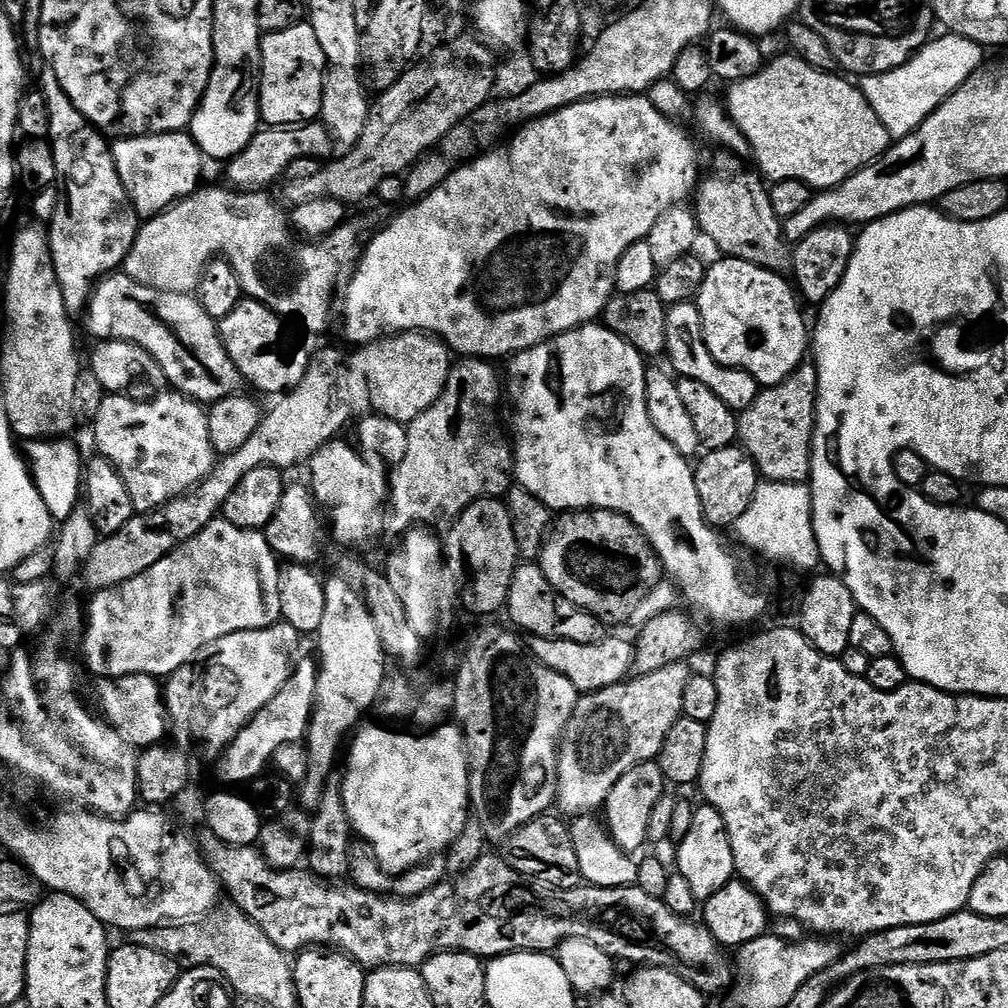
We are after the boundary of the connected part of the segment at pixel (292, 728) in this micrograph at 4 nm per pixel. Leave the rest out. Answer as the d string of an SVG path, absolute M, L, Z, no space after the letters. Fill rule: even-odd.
M297 659L292 677L250 718L248 725L240 729L232 745L220 753L216 764L216 776L224 786L247 786L254 778L265 775L266 769L274 758L274 750L289 742L301 742L308 735L308 726L314 710L314 694L318 690L319 663L315 659Z

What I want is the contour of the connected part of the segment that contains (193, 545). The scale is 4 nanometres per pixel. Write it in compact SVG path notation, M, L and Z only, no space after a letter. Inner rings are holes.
M217 518L206 526L190 542L178 546L162 562L154 562L146 574L138 574L138 578L130 578L130 582L122 582L113 588L107 588L101 592L95 593L91 597L92 601L86 608L86 623L83 625L84 632L84 660L88 663L88 668L100 678L115 678L117 676L129 676L130 674L146 674L157 678L167 678L172 673L177 672L182 666L186 666L196 655L210 642L218 642L218 638L226 638L226 634L238 634L242 630L262 630L269 628L271 624L281 623L282 602L278 598L278 578L280 577L281 565L278 563L278 557L273 552L272 547L266 542L263 531L242 530L222 518Z

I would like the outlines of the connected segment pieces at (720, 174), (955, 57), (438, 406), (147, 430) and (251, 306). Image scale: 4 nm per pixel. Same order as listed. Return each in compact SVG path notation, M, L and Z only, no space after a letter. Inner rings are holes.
M720 150L720 153L716 156L716 161L712 164L712 173L705 175L703 177L702 183L699 185L698 193L696 199L698 198L697 204L694 204L694 211L696 214L696 221L700 223L700 231L705 237L708 236L721 248L723 255L725 257L731 258L733 260L745 260L751 264L756 264L760 268L765 268L771 272L779 272L781 274L788 274L792 271L792 253L794 251L793 245L789 243L787 237L785 236L785 225L782 223L780 216L774 214L774 206L770 206L770 194L768 193L769 185L766 183L765 177L761 175L759 171L753 170L753 172L747 172L738 161L732 156L727 156L727 151Z
M943 34L929 39L920 51L914 53L906 66L898 66L898 70L890 70L886 74L866 76L859 81L858 87L874 106L874 114L882 118L882 126L886 126L893 141L904 139L911 132L917 132L938 110L944 100L949 100L962 85L975 74L976 69L985 63L985 49L968 40L964 36Z
M464 358L458 362L453 363L449 370L448 377L445 379L444 385L441 386L440 393L437 400L429 406L424 412L418 414L416 418L411 420L407 425L406 431L408 437L406 438L406 450L402 454L402 458L390 470L388 476L388 499L386 501L387 507L390 509L390 515L386 520L386 528L390 533L403 534L417 526L432 526L428 524L436 524L443 518L447 512L451 514L459 513L461 510L474 503L475 500L482 500L485 498L500 498L507 493L508 489L514 484L514 448L510 443L509 437L500 429L500 420L496 417L496 407L500 404L500 396L502 400L502 380L496 377L496 372L491 368L489 361L484 358Z
M172 390L153 396L156 396L153 400L131 400L128 394L105 395L94 425L99 455L106 457L118 474L122 474L137 513L153 512L186 495L218 463L210 442L207 411L197 401Z
M247 298L226 319L219 321L220 337L224 343L226 354L234 362L249 385L253 384L260 392L291 392L302 382L302 374L306 374L309 353L295 348L284 333L285 321L275 316L264 304Z

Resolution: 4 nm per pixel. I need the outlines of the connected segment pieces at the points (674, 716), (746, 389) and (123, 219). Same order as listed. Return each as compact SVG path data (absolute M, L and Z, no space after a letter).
M687 663L671 664L657 672L637 675L623 684L615 684L579 697L558 749L558 808L561 808L559 811L565 817L587 816L603 809L604 803L610 798L610 790L618 786L618 778L622 778L622 774L634 770L634 766L639 764L651 764L659 757L670 730L684 716L684 695L687 694L694 675L693 669L688 667Z
M695 302L674 304L668 308L668 351L666 356L667 359L672 359L673 366L671 365L671 367L677 377L706 382L706 386L710 386L710 390L714 390L714 394L718 394L718 398L722 398L722 402L729 404L733 412L737 414L745 412L762 391L761 384L749 372L722 366L712 357L704 337L704 322L700 307Z
M44 70L40 84L48 110L47 139L56 159L55 187L60 188L60 196L58 192L55 197L56 213L47 229L48 241L66 310L69 316L79 318L85 315L97 284L123 265L140 233L142 220L130 202L126 186L122 186L122 178L118 178L118 166L101 129L92 127L78 106L70 102L51 70Z

